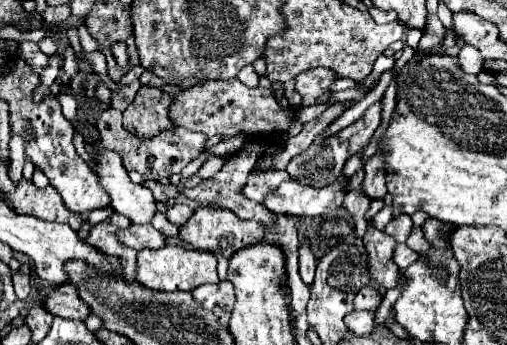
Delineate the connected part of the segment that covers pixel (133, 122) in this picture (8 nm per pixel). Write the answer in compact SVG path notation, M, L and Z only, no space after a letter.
M141 86L135 102L123 112L123 126L137 134L139 138L151 138L163 130L173 130L167 112L171 96L159 88Z

